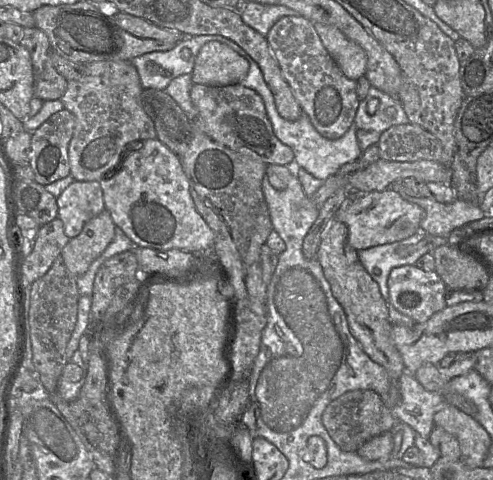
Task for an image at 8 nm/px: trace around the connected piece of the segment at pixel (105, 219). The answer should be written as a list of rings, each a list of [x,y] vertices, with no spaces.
[[[105,209],[90,219],[79,235],[70,238],[61,251],[64,264],[74,276],[82,276],[114,239],[116,225]]]

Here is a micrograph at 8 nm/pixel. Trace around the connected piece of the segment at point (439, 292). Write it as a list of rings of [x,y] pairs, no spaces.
[[[413,265],[396,267],[389,274],[388,287],[388,302],[416,323],[427,321],[447,307],[445,295],[448,289],[436,271],[424,271]]]

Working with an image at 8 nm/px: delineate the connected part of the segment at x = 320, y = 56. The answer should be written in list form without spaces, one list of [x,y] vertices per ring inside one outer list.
[[[285,16],[279,19],[269,30],[266,39],[271,52],[277,60],[284,79],[299,103],[303,113],[307,114],[314,128],[325,138],[335,140],[342,137],[354,122],[360,103],[357,97],[357,81],[347,78],[333,57],[324,47],[314,24],[303,16]]]

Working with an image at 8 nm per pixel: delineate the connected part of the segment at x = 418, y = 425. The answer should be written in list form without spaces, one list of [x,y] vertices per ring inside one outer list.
[[[404,371],[401,375],[400,380],[400,392],[401,392],[401,401],[395,406],[391,411],[396,417],[397,424],[391,430],[394,435],[394,447],[391,453],[391,457],[395,457],[396,454],[400,451],[402,445],[402,430],[401,422],[408,424],[412,427],[420,436],[429,438],[435,423],[434,415],[449,403],[438,393],[430,392],[426,390],[422,384],[416,380],[413,374]]]

